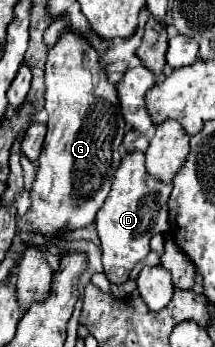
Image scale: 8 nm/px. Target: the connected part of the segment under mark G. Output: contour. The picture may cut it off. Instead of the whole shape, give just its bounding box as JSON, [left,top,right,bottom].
[20,29,126,245]

